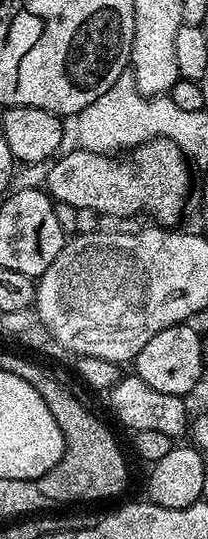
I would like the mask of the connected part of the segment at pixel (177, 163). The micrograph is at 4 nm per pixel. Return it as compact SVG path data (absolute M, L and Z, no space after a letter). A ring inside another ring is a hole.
M166 136L151 138L148 142L134 147L130 151L128 162L118 162L111 154L98 154L92 150L76 148L66 154L60 153L50 163L51 171L47 174L46 193L55 202L71 204L80 212L96 210L99 214L112 214L115 218L131 218L134 214L148 214L156 223L164 227L174 227L187 206L187 197L191 194L191 170L188 155L173 139Z

